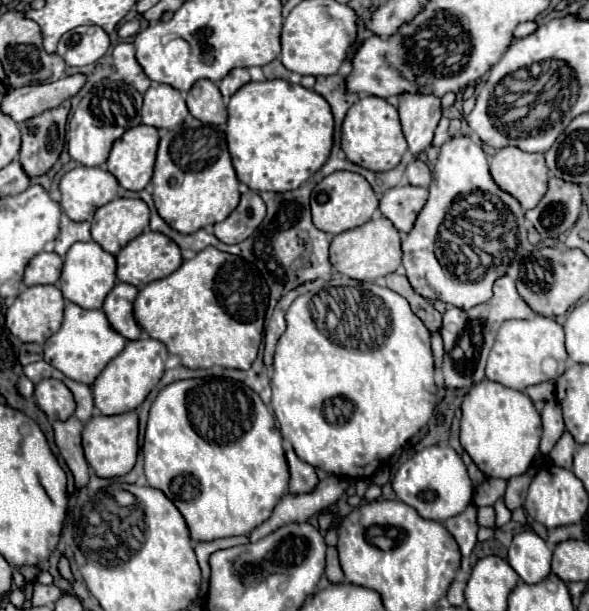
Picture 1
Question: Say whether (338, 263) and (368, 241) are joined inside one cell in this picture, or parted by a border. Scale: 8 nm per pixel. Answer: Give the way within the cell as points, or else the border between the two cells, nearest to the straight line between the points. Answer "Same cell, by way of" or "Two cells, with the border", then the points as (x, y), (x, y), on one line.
Same cell, by way of (353, 255)

